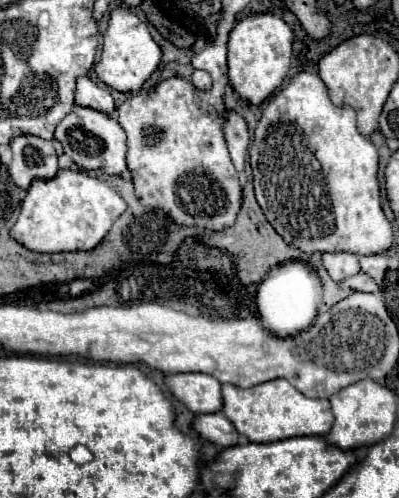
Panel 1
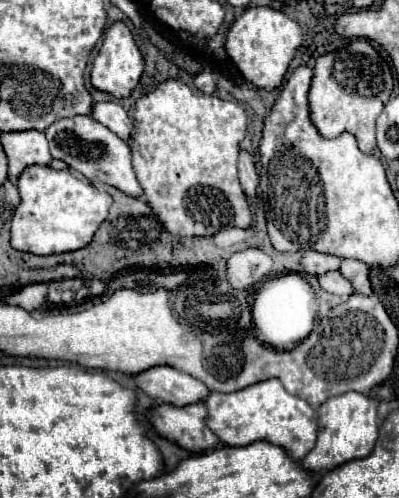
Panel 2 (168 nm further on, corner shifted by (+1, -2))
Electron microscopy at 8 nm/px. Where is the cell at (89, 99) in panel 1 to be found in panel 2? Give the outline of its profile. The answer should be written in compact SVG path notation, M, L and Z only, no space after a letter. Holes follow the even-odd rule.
M97 102L93 106L93 114L91 114L97 122L101 122L103 126L107 126L109 130L113 130L121 140L129 140L131 130L133 130L133 122L129 120L127 112L123 110L121 104L115 102Z

